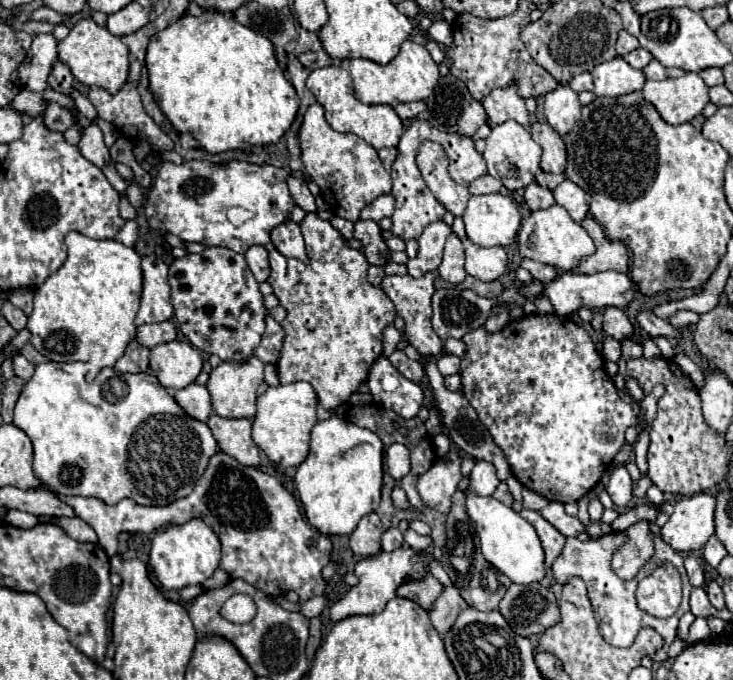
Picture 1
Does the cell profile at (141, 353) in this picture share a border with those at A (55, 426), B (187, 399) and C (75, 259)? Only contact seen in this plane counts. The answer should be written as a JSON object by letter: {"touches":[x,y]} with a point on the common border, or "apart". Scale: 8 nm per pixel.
{"A":{"touches":[130,372]},"B":"apart","C":{"touches":[123,352]}}

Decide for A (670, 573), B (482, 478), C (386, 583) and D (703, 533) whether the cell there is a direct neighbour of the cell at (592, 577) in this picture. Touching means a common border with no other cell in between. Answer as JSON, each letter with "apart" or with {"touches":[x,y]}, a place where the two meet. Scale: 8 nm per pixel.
{"A":{"touches":[649,574]},"B":"apart","C":"apart","D":{"touches":[668,544]}}

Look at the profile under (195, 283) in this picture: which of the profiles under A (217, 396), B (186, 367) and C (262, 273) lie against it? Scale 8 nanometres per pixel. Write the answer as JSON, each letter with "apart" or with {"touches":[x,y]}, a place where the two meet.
{"A":{"touches":[236,360]},"B":{"touches":[195,347]},"C":{"touches":[250,269]}}

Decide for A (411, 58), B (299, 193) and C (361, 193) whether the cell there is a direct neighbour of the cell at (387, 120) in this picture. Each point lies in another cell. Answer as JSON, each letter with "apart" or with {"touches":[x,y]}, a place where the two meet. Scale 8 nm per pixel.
{"A":{"touches":[358,98]},"B":"apart","C":{"touches":[342,131]}}

